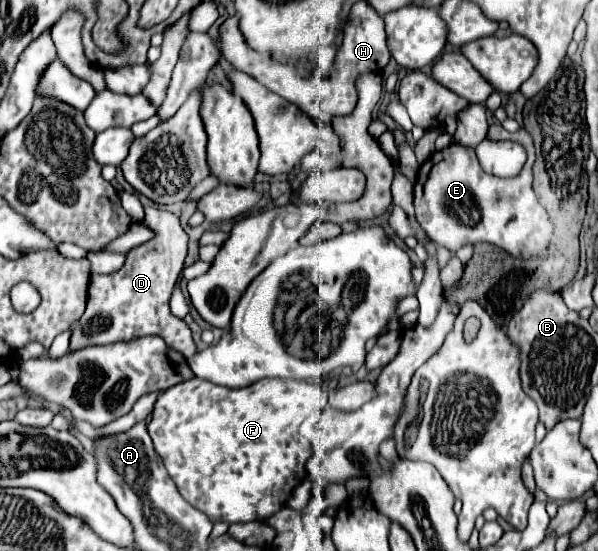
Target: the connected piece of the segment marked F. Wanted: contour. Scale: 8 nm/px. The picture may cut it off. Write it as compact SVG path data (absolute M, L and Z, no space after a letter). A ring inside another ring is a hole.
M443 299L437 321L429 329L423 329L421 325L405 329L403 347L399 349L397 357L387 367L383 367L381 375L375 381L375 399L371 399L357 411L345 413L333 407L325 409L332 391L331 379L329 381L327 378L317 377L315 385L295 379L263 379L243 389L229 389L193 377L167 389L157 399L151 421L147 423L149 435L183 499L203 511L211 521L263 521L285 507L293 489L305 479L305 475L311 481L321 483L345 483L353 477L373 479L375 475L381 475L381 465L377 459L379 445L385 439L393 437L393 427L405 407L405 395L413 373L443 345L457 313L457 305L451 305L447 299ZM323 380L326 380L326 384L329 383L328 389L323 389Z

